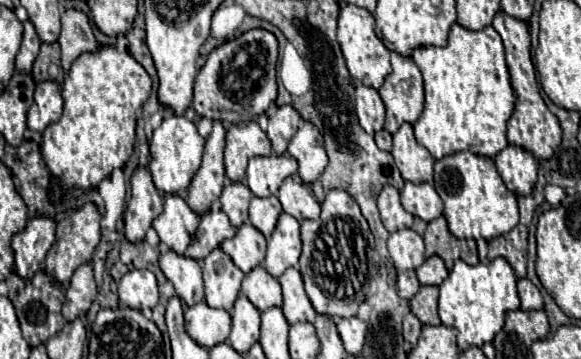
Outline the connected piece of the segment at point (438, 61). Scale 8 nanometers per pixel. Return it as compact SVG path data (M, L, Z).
M459 24L451 26L445 48L417 48L413 62L425 80L425 110L415 122L415 138L435 160L457 152L495 158L507 148L505 126L515 108L501 36L493 26L471 32Z

